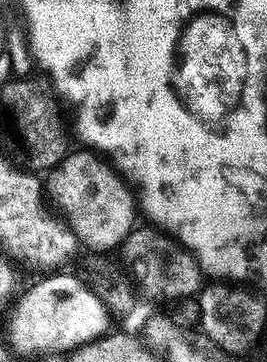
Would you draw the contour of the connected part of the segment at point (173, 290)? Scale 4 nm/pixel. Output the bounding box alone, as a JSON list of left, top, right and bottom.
[118,226,202,300]

